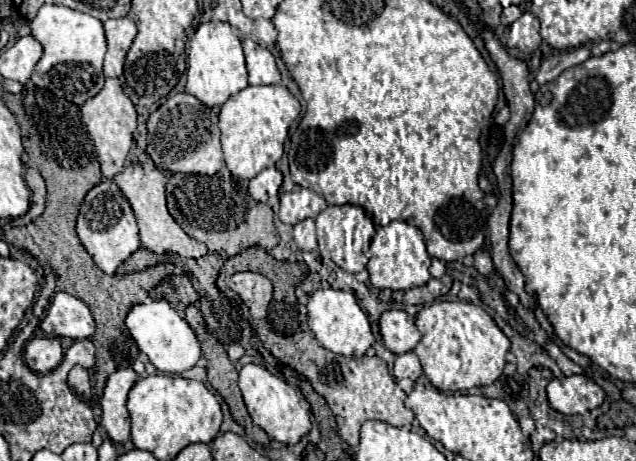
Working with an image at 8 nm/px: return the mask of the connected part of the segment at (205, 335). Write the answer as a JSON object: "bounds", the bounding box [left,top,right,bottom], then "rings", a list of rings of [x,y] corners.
{"bounds":[185,305,269,445],"rings":[[[189,305],[187,307],[187,311],[185,311],[185,319],[187,319],[187,323],[191,325],[191,329],[195,331],[195,335],[197,335],[197,339],[199,339],[199,343],[201,343],[201,349],[203,349],[203,357],[207,359],[207,379],[209,379],[209,383],[213,385],[213,389],[225,399],[225,403],[229,405],[229,409],[231,409],[231,415],[233,415],[233,419],[247,431],[247,437],[249,439],[253,439],[255,443],[261,443],[261,445],[267,445],[269,443],[269,437],[267,437],[267,433],[265,431],[261,431],[259,427],[255,427],[253,425],[253,421],[251,421],[251,417],[249,417],[249,413],[247,413],[247,407],[245,407],[245,403],[243,403],[243,395],[241,395],[241,389],[239,389],[239,385],[237,385],[237,379],[239,379],[239,373],[237,373],[237,369],[233,367],[233,363],[229,361],[229,357],[227,357],[227,351],[225,351],[225,347],[207,331],[207,327],[205,327],[205,321],[203,321],[203,315],[199,313],[199,309],[195,307],[195,305]]]}

